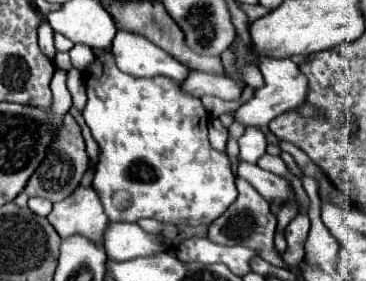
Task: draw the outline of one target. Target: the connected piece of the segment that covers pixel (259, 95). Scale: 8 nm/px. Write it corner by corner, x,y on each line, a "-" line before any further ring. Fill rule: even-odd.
258,55
258,67
264,75
266,85
262,89
254,91
254,97
248,103
242,103
234,111
234,121
242,123
244,127
264,127
264,125
268,125
280,113
298,107
308,93
308,81
306,81
304,73
290,59
276,59
276,57

